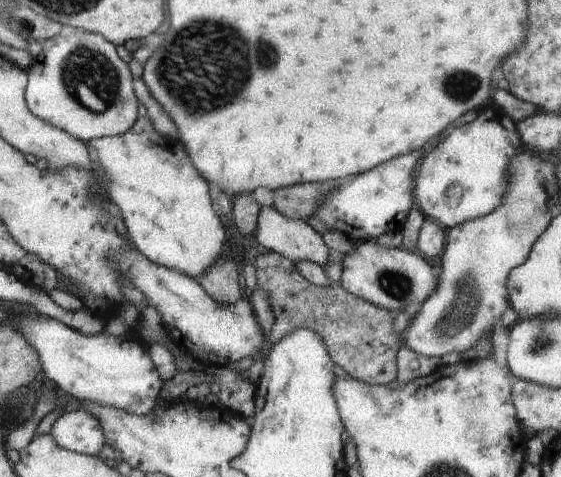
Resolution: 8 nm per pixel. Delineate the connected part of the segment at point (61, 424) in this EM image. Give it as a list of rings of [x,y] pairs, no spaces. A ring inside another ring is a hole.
[[[84,410],[65,412],[55,422],[49,434],[61,447],[90,456],[97,456],[101,448],[106,445],[101,424]]]

